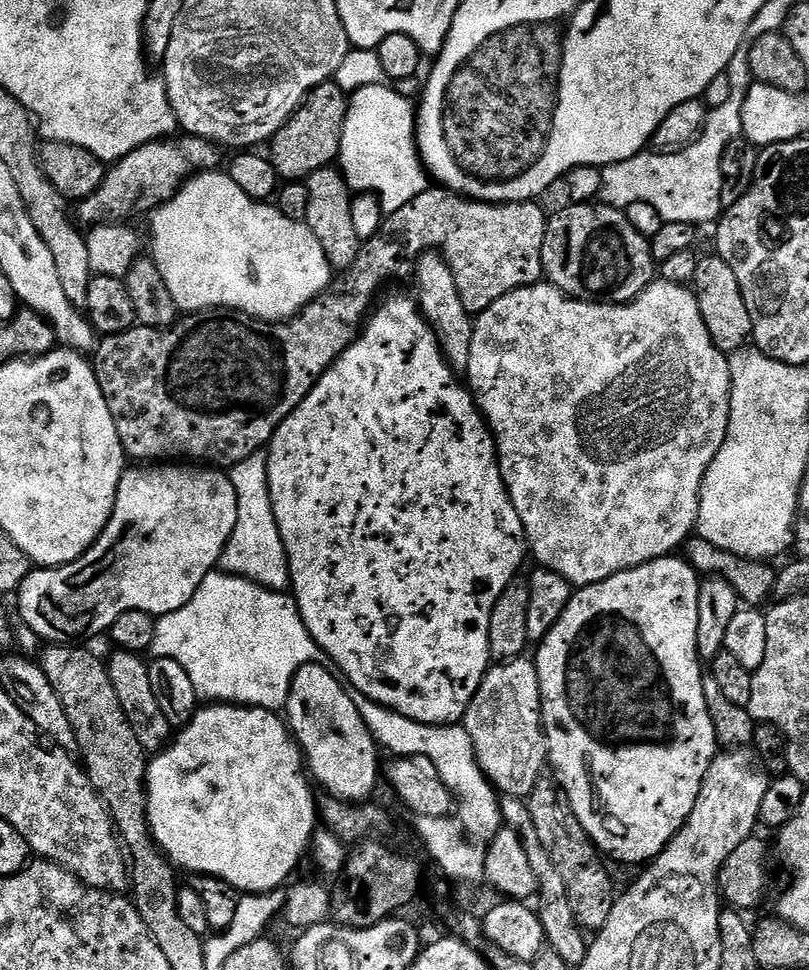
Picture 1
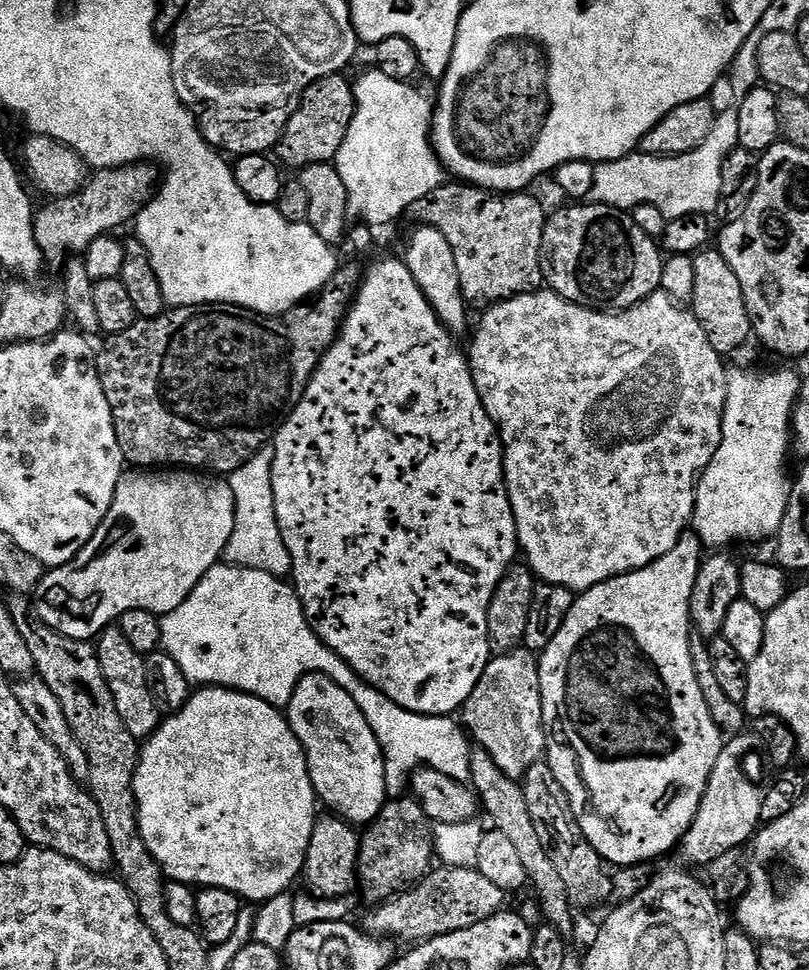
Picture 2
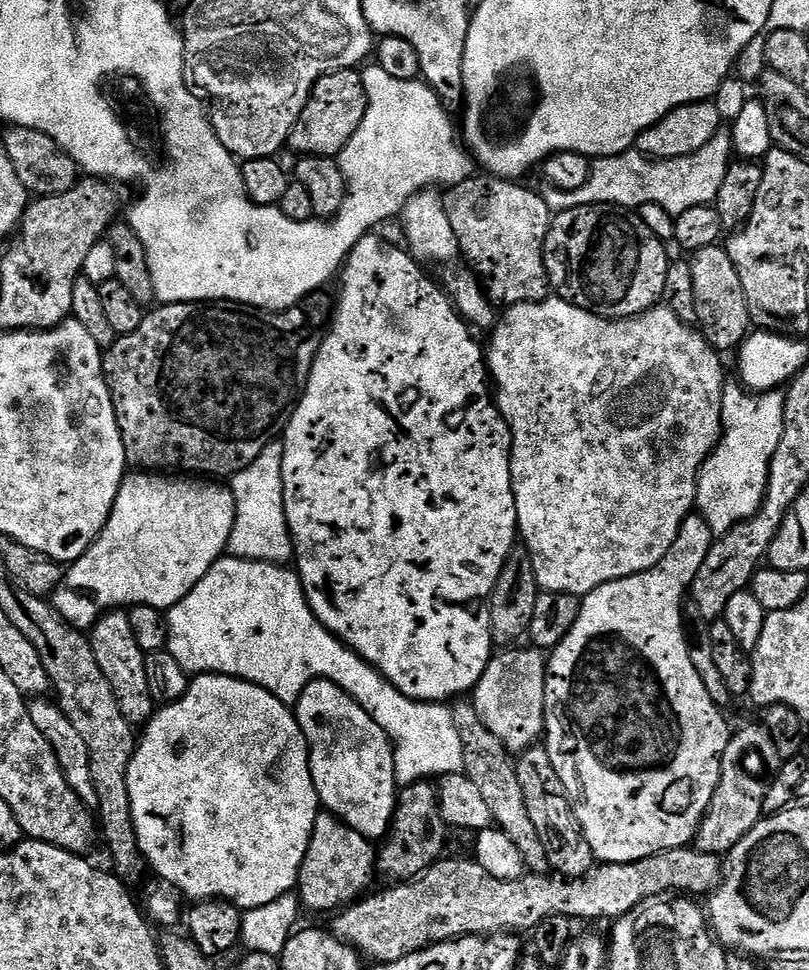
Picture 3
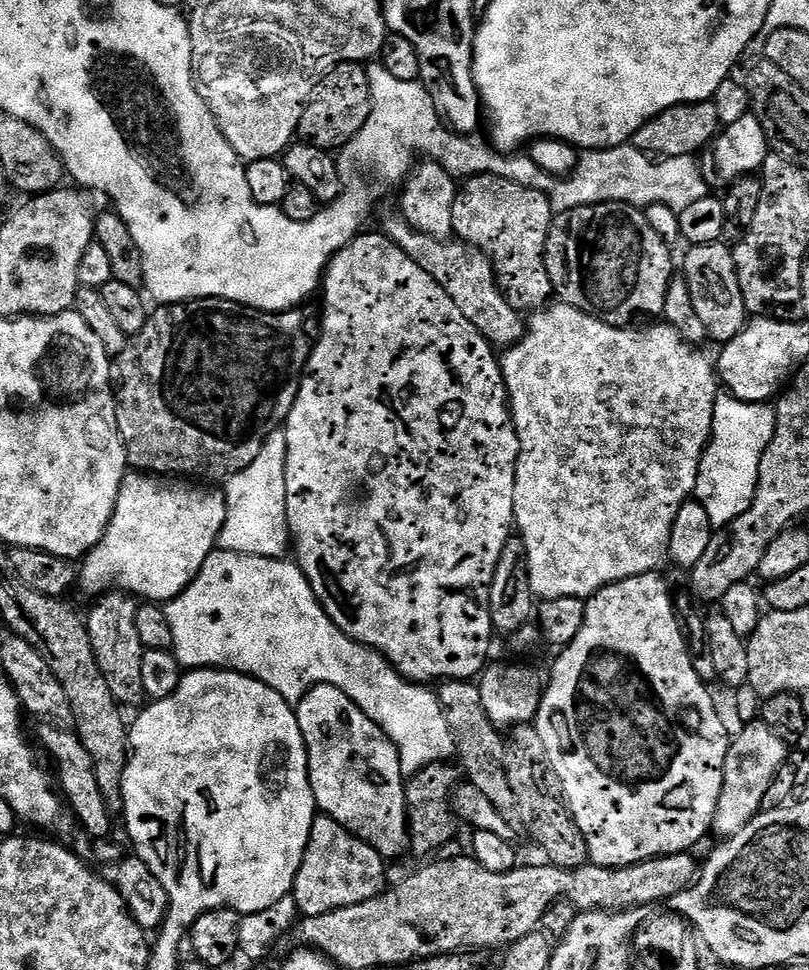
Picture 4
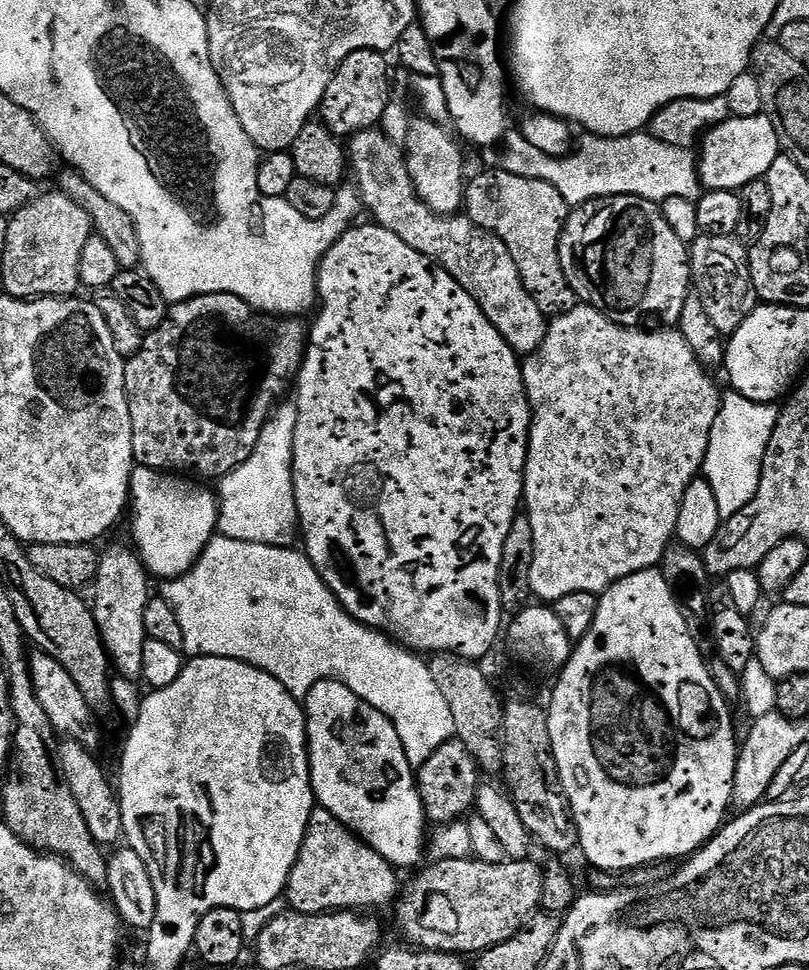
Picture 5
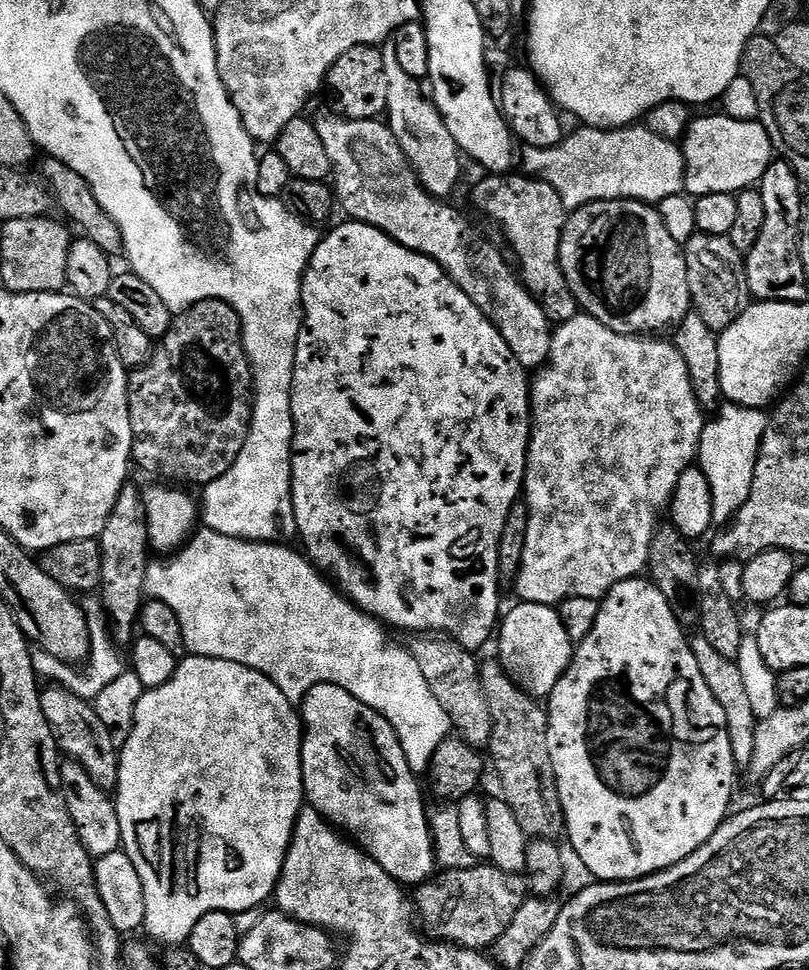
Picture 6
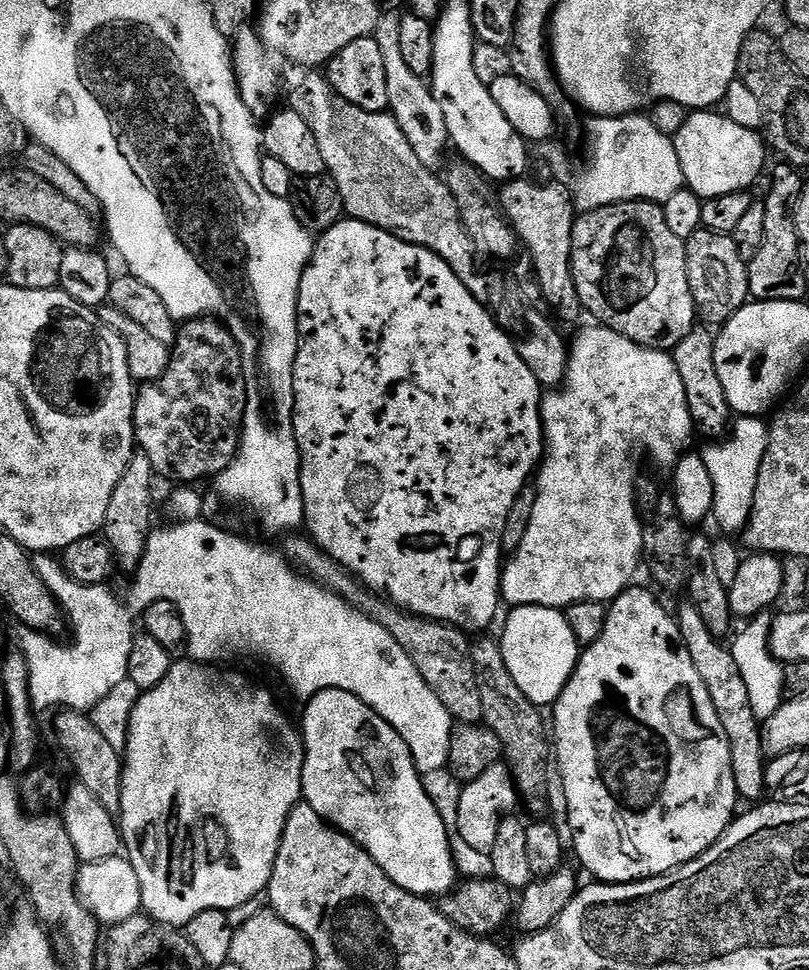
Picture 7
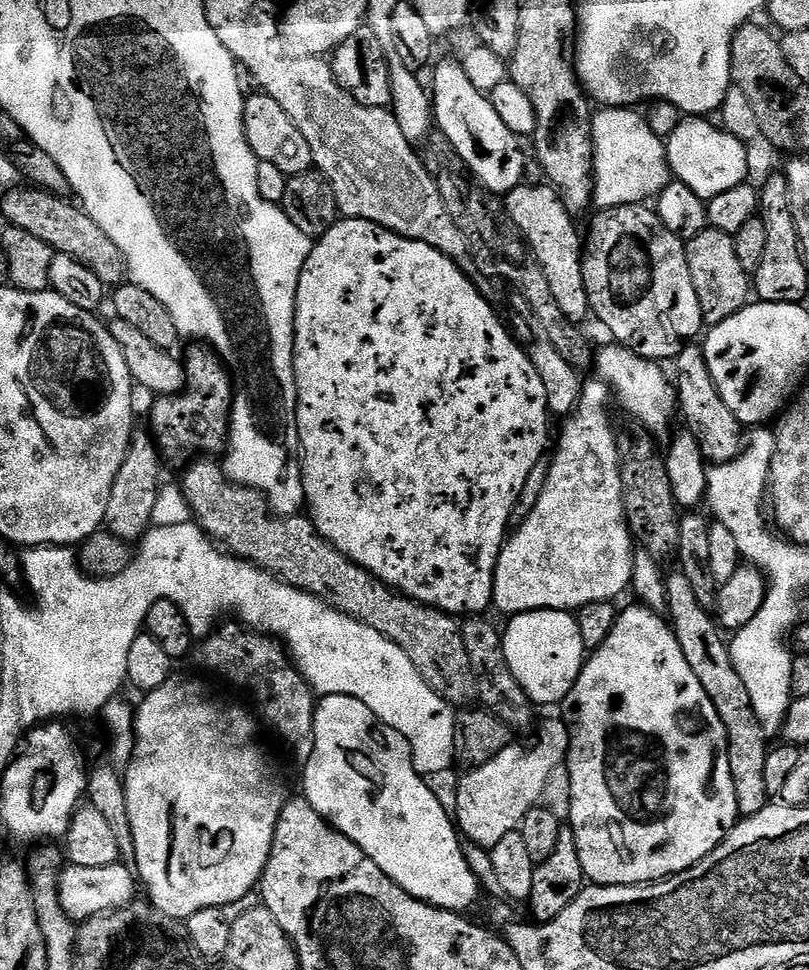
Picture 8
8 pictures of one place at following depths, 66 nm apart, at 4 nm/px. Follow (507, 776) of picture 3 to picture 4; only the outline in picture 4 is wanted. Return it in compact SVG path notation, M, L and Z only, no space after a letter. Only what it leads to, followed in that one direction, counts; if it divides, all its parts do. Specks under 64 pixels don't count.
M449 680L447 682L441 683L438 688L438 695L440 697L440 705L442 706L442 710L446 714L446 718L448 719L448 729L452 732L452 737L454 738L454 742L456 743L456 751L455 755L458 757L460 756L460 764L459 767L462 769L464 767L464 772L466 775L467 783L473 784L474 786L478 786L478 790L482 790L482 794L486 794L486 798L490 798L490 802L494 802L494 806L499 810L499 812L508 814L513 811L516 807L516 799L514 798L514 790L510 790L510 782L506 778L506 770L504 769L504 754L506 751L506 740L502 737L501 729L497 728L496 725L490 722L490 718L486 714L486 706L482 706L482 694L480 693L480 685L476 682L469 682L466 680Z

